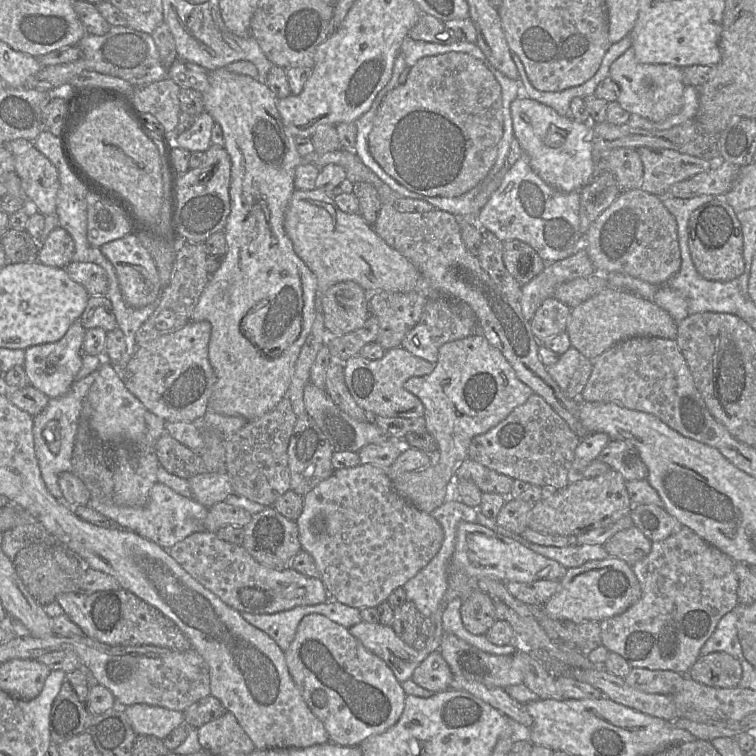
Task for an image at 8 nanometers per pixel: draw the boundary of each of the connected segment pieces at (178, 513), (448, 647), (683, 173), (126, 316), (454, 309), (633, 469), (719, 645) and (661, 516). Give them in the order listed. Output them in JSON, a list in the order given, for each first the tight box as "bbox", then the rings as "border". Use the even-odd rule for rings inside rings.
[{"bbox":[89,482,208,550],"border":[[[159,482],[151,488],[149,501],[145,506],[117,506],[113,503],[102,502],[97,498],[91,498],[89,506],[118,523],[122,529],[136,532],[166,550],[193,533],[205,531],[202,528],[202,523],[208,511],[208,508],[194,499],[182,496]]]},{"bbox":[439,633,523,688],"border":[[[444,633],[439,651],[454,676],[462,676],[489,688],[507,688],[523,683],[512,655],[490,654],[454,634]]]},{"bbox":[636,149,716,196],"border":[[[636,149],[643,163],[640,189],[657,196],[664,195],[670,186],[708,171],[716,160],[705,160],[672,149]]]},{"bbox":[106,270,157,357],"border":[[[110,270],[108,273],[111,283],[110,292],[108,283],[106,297],[112,303],[117,327],[120,328],[124,333],[126,340],[126,353],[128,356],[132,357],[137,349],[137,344],[135,342],[136,332],[154,312],[157,307],[157,302],[140,308],[133,308],[129,306],[122,296],[117,275],[113,270]]]},{"bbox":[401,295,481,363],"border":[[[444,295],[428,297],[421,318],[404,337],[401,347],[416,357],[432,363],[438,360],[439,348],[445,343],[481,333],[477,316],[465,302]]]},{"bbox":[598,440,648,481],"border":[[[611,440],[598,459],[620,473],[626,481],[647,480],[648,468],[638,450],[625,441]]]},{"bbox":[700,611,744,661],"border":[[[733,611],[720,619],[715,631],[702,646],[700,656],[713,652],[725,652],[739,661],[744,660],[736,628],[736,616]]]},{"bbox":[629,505,683,542],"border":[[[634,505],[629,513],[636,526],[651,542],[663,541],[683,526],[663,506]]]}]

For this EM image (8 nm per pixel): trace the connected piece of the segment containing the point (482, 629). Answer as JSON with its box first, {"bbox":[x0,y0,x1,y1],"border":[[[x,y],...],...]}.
{"bbox":[460,590,498,635],"border":[[[478,590],[463,599],[460,614],[464,627],[472,634],[485,635],[498,619],[491,598]]]}

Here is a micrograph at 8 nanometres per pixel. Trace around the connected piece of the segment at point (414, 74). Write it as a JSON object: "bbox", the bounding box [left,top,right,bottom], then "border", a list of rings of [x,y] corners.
{"bbox":[368,52,504,197],"border":[[[447,52],[418,60],[404,84],[387,93],[368,136],[371,156],[410,191],[429,197],[458,197],[486,178],[504,133],[502,90],[478,59]]]}

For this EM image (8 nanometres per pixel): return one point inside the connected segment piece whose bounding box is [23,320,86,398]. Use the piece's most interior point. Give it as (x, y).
(51, 368)

